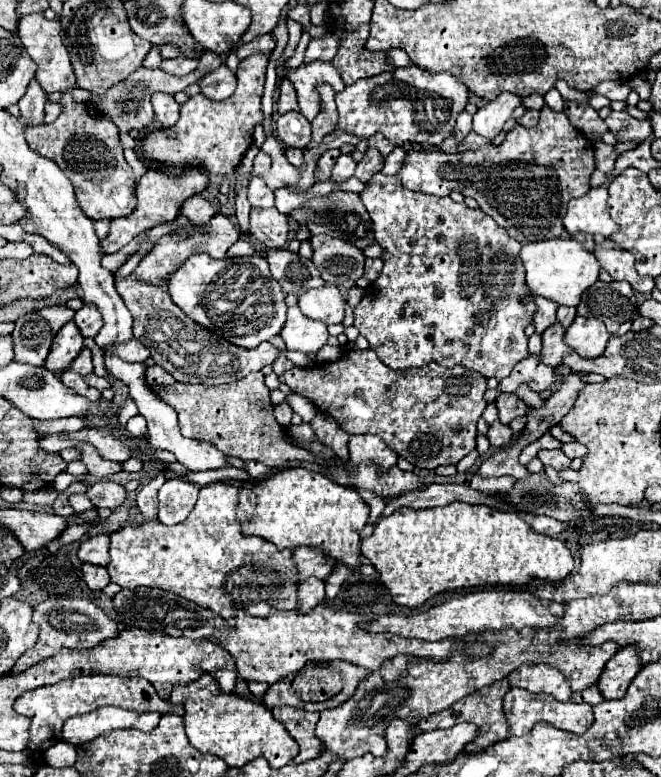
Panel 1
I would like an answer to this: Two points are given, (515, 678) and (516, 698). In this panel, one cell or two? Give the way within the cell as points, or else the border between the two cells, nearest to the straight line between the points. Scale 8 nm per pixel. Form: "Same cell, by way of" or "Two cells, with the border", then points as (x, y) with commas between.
Two cells, with the border (511, 688), (523, 688), (536, 694), (546, 693), (547, 695), (552, 695), (557, 701), (562, 702), (572, 700)

